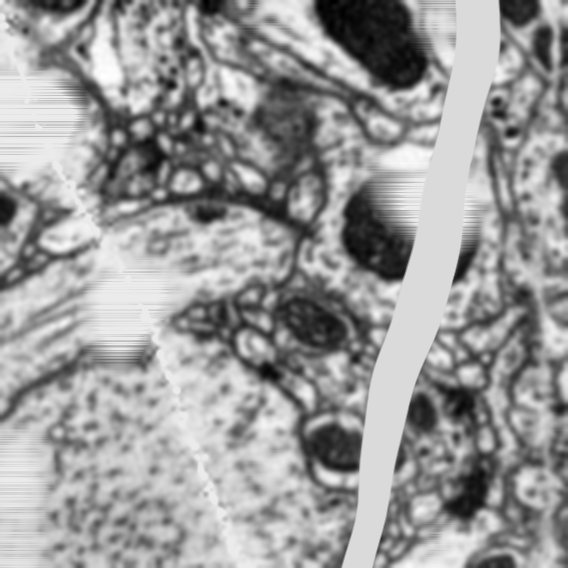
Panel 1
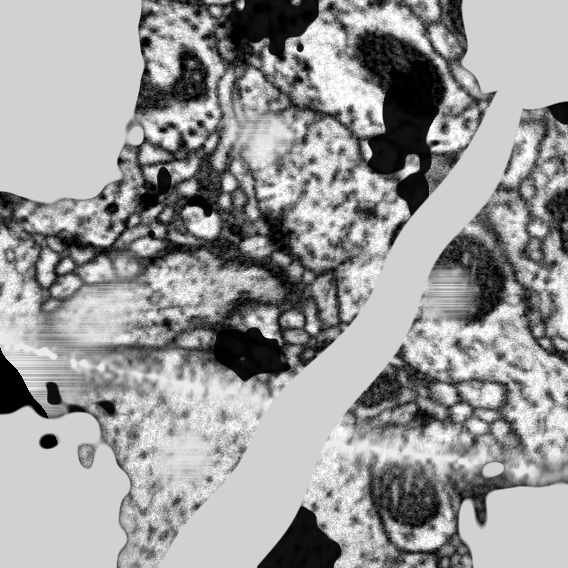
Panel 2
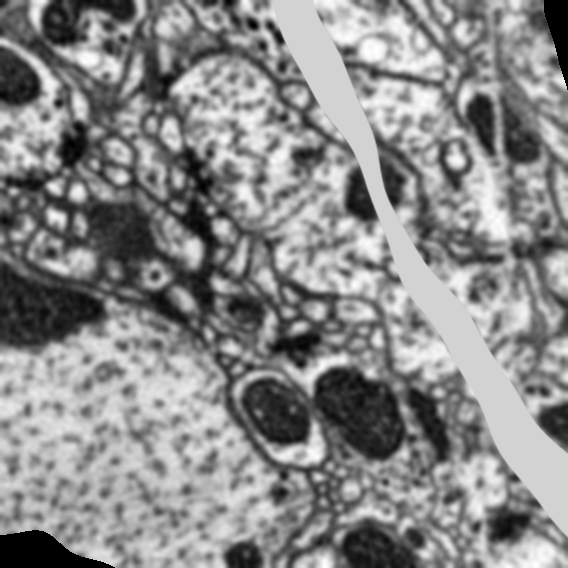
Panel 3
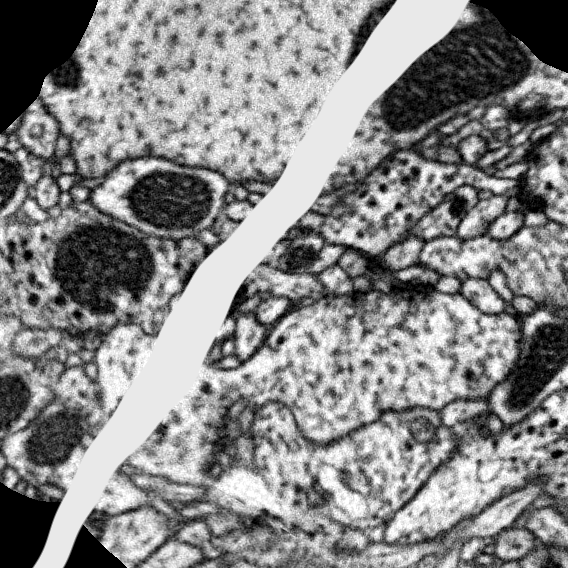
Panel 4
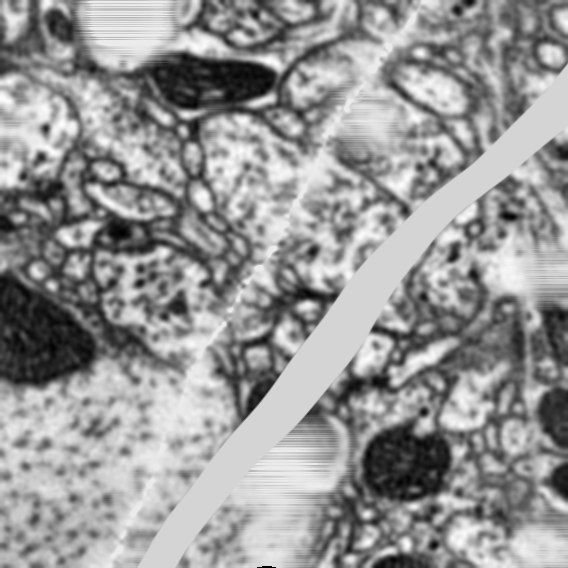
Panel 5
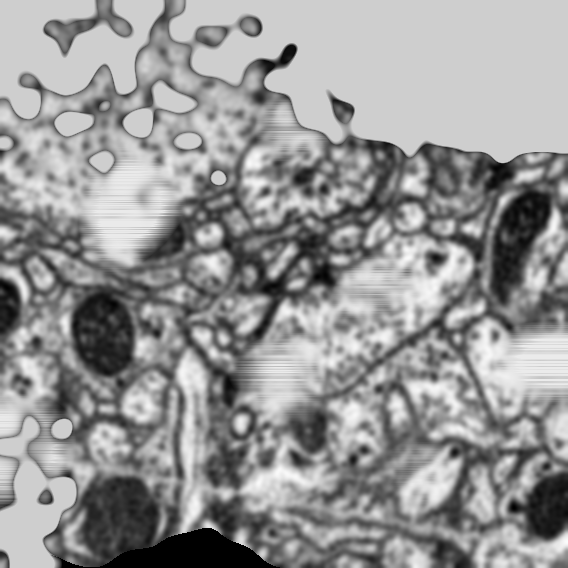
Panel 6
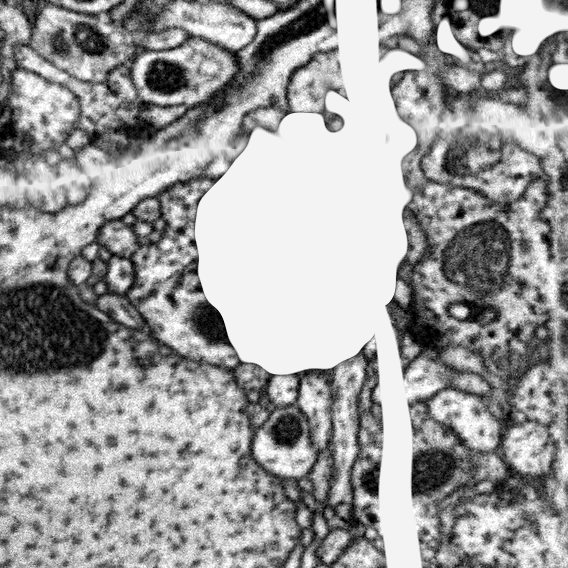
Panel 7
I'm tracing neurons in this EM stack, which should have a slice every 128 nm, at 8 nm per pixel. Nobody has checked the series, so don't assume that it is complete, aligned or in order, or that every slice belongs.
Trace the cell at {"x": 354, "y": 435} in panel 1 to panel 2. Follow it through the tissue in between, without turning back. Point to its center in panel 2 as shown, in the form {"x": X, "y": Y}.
{"x": 418, "y": 515}

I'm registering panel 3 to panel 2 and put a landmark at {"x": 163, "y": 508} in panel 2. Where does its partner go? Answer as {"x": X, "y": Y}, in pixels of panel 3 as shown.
{"x": 89, "y": 457}

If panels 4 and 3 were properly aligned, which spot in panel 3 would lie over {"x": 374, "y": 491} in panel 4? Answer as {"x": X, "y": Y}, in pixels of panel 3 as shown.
{"x": 418, "y": 111}

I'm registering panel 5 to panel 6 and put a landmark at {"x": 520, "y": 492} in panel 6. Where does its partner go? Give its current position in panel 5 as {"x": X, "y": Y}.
{"x": 443, "y": 4}

